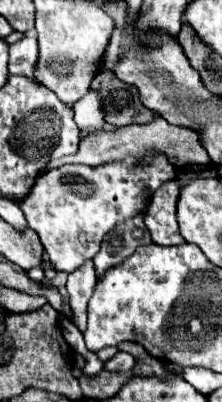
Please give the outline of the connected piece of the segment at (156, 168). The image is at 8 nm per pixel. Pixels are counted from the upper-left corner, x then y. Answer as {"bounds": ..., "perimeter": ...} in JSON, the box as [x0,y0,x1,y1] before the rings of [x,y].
{"bounds":[19,155,175,273],"perimeter":[[[165,155],[161,157],[147,157],[143,161],[137,159],[123,159],[121,163],[107,163],[101,167],[89,167],[89,165],[61,165],[55,169],[49,169],[37,177],[37,183],[33,185],[33,191],[29,197],[19,201],[19,207],[27,219],[27,225],[39,235],[47,259],[55,265],[57,271],[71,273],[77,267],[81,267],[87,259],[93,259],[99,251],[99,245],[103,241],[103,235],[115,227],[115,223],[125,221],[133,215],[137,215],[143,205],[143,189],[151,187],[155,191],[163,181],[175,179],[175,169],[171,163],[165,161]]]}

